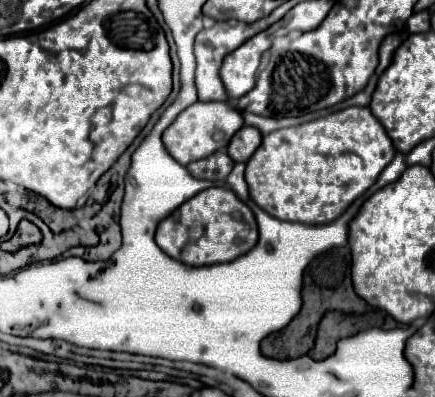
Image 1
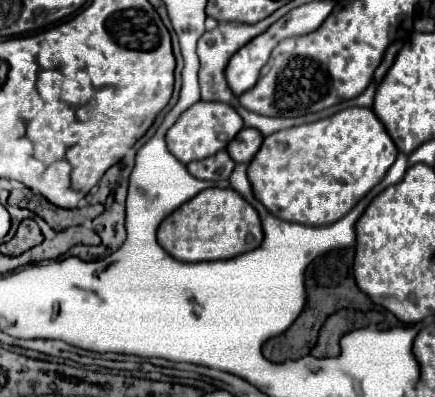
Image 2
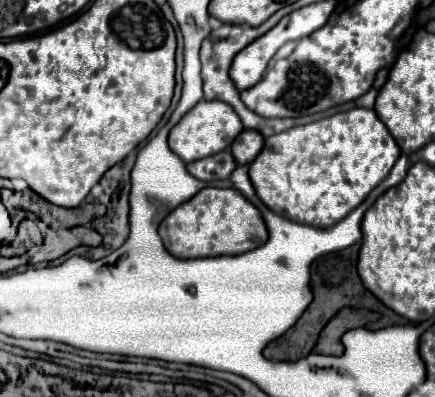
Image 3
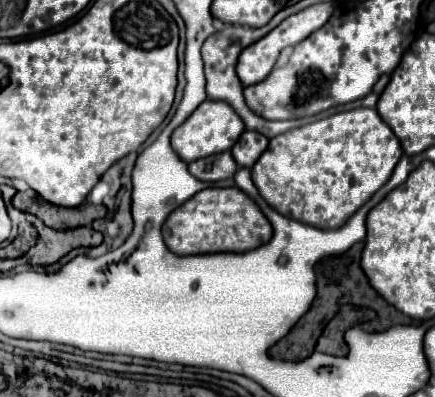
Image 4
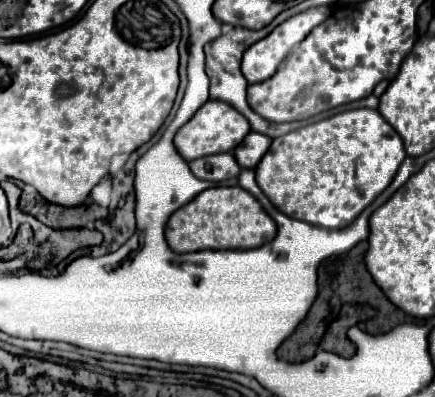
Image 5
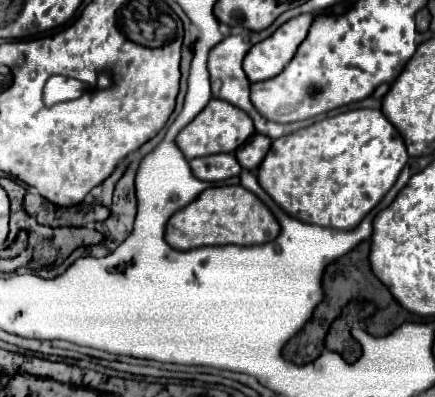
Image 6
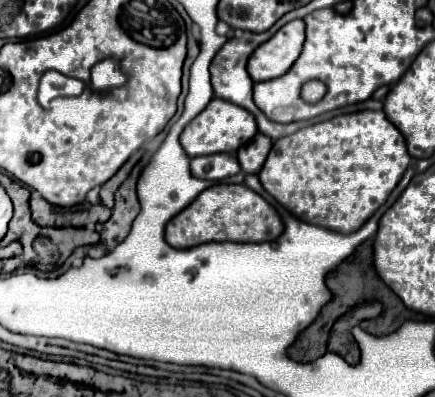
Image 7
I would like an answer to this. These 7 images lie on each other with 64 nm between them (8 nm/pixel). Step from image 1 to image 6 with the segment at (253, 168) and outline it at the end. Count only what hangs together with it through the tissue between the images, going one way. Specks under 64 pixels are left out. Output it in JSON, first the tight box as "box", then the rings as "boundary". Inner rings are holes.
{"box":[258,108,408,230],"boundary":[[[362,108],[320,120],[308,128],[300,128],[294,134],[274,140],[270,152],[258,168],[258,182],[274,198],[274,202],[278,202],[296,220],[336,230],[352,230],[372,208],[380,204],[384,194],[398,180],[406,162],[408,152],[400,132],[380,110]]]}

